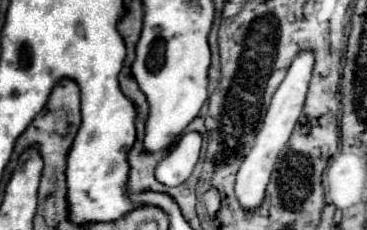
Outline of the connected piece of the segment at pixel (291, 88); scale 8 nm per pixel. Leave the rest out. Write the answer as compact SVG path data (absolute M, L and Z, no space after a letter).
M300 51L296 55L296 59L292 61L292 65L290 65L290 69L286 73L286 79L282 81L282 85L278 87L278 91L272 97L272 103L270 103L270 107L266 111L262 129L256 135L254 147L250 149L250 153L242 161L242 167L238 171L238 179L236 179L236 195L238 195L240 203L242 203L242 207L246 207L248 211L260 207L260 203L264 199L266 185L270 181L270 173L274 171L274 163L278 159L278 153L288 143L294 125L298 123L298 119L302 115L306 93L308 93L308 85L310 85L312 71L314 71L314 61L316 59L314 59L314 53L312 51Z

